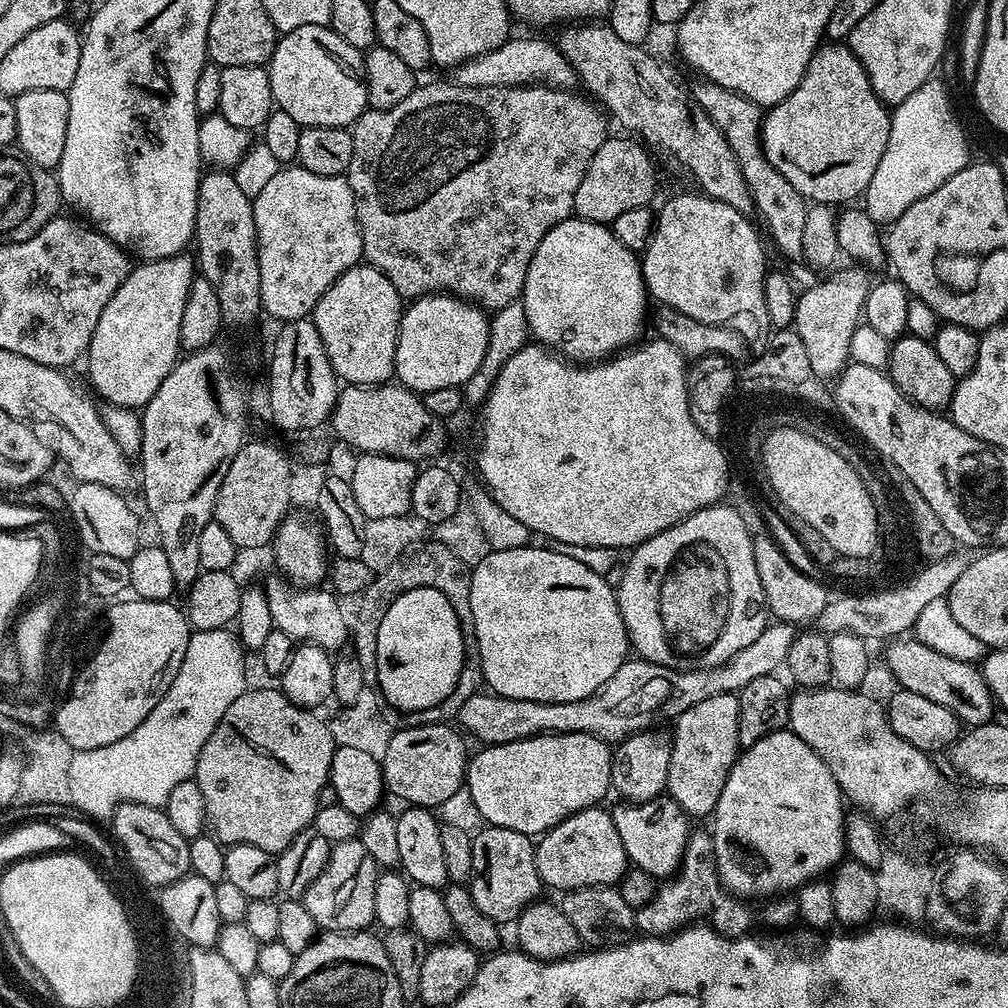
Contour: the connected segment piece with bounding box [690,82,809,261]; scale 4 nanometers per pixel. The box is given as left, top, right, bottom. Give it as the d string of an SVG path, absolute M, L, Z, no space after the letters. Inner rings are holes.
M696 83L700 84L690 88L691 99L708 114L726 138L726 142L742 170L746 186L752 195L752 207L755 215L760 215L759 223L762 228L762 223L764 223L763 231L765 233L768 231L772 235L772 240L780 247L782 255L799 261L803 254L802 228L805 225L809 205L804 197L798 194L798 190L794 190L794 186L790 186L790 182L786 182L786 178L782 178L782 174L778 174L778 170L774 170L774 166L770 166L770 162L766 162L760 145L761 105L750 102L750 98L746 98L734 90L726 90L717 84Z

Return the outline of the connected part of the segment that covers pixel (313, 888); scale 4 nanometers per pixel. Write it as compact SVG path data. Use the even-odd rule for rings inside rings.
M358 839L332 844L332 853L326 870L314 878L302 897L305 909L314 918L317 929L330 932L362 932L373 927L374 890L378 866L370 858L370 850Z

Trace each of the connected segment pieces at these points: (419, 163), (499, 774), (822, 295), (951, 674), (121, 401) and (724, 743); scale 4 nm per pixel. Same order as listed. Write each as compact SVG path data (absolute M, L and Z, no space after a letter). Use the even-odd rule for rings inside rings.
M455 82L421 83L410 94L410 98L398 102L394 110L365 110L350 128L354 158L350 158L346 173L356 203L356 217L364 243L364 260L382 270L382 274L386 274L386 278L394 282L400 297L408 302L417 300L420 296L451 294L462 300L475 302L485 310L510 306L510 302L521 299L526 270L530 270L534 250L538 250L542 238L546 238L546 234L554 226L573 215L574 194L578 194L578 186L590 166L590 158L598 154L598 146L602 146L609 135L604 120L606 121L605 113L587 95L576 90L542 84L518 88L467 88Z
M590 734L531 736L509 744L490 744L479 750L481 752L477 756L475 753L468 762L466 794L468 792L477 814L484 819L483 823L493 828L518 830L518 834L539 838L567 816L573 816L583 808L597 807L612 787L613 749Z
M852 266L856 268L844 268L841 272L836 272L833 276L828 276L825 280L817 282L813 288L808 288L805 292L801 291L796 297L796 322L794 325L795 332L806 348L810 348L810 354L814 356L814 362L824 362L824 368L818 368L823 372L829 372L833 378L840 375L849 363L848 355L850 354L850 338L854 335L854 330L862 322L862 309L868 290L870 287L869 269L864 266Z
M896 638L885 648L888 649L884 652L884 660L900 688L919 694L921 698L930 698L930 702L938 702L938 706L946 706L946 710L950 710L965 725L993 723L995 716L992 715L997 715L998 705L984 680L983 671L976 664L946 658L946 654L930 650L930 646L915 638Z
M188 254L140 262L106 302L86 353L91 391L114 408L143 409L181 355L180 327L198 269Z
M735 692L714 694L714 698L706 698L682 715L675 717L676 730L672 732L672 753L670 754L670 774L667 778L667 793L678 802L679 806L689 817L707 817L711 815L721 797L722 787L730 770L736 765L736 757L741 751L740 743L740 697Z

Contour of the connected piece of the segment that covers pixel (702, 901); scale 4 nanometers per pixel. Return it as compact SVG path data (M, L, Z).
M693 831L689 835L684 857L676 869L675 876L657 887L654 898L650 898L646 906L635 909L634 924L643 935L667 938L680 929L689 927L693 922L707 921L716 932L730 937L751 933L752 920L773 920L780 930L791 929L791 924L797 923L797 901L791 895L781 894L775 898L765 899L761 903L764 904L761 908L751 908L748 904L751 903L733 896L721 884L716 860L712 857L711 835L707 831Z

